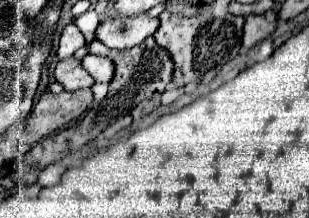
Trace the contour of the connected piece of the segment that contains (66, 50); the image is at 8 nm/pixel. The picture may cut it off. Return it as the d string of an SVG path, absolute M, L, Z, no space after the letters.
M75 22L67 24L61 32L61 38L59 38L59 58L67 58L67 56L75 54L83 46L85 46L85 38L79 32L79 28L75 26Z

